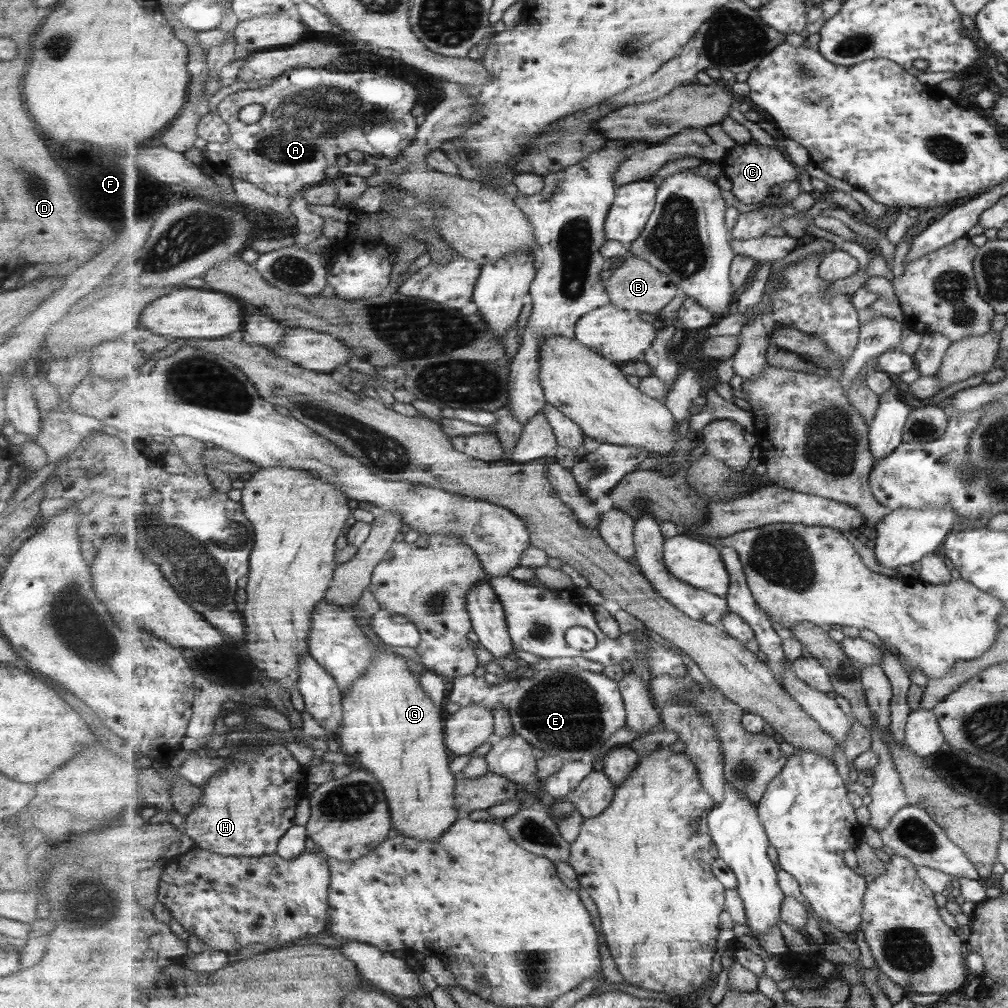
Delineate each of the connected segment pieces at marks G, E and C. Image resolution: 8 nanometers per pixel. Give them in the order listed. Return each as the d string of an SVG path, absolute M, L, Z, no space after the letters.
M382 640L371 644L376 648L375 663L344 692L344 719L336 739L343 752L380 780L398 834L423 842L437 840L462 817L455 808L459 777L449 768L441 708L413 675L407 658L386 649Z
M573 666L555 670L542 670L535 672L530 678L502 681L489 684L484 677L469 674L455 677L448 700L465 706L486 706L495 709L504 706L511 715L516 732L526 738L536 749L541 749L549 755L557 755L565 759L589 760L601 746L627 722L626 703L621 698L618 682L607 678L605 674L583 670Z
M737 143L721 160L722 170L732 182L732 194L744 204L763 202L771 195L773 185L782 185L783 182L798 180L800 168L789 159L785 152L777 150L777 146L763 144Z

